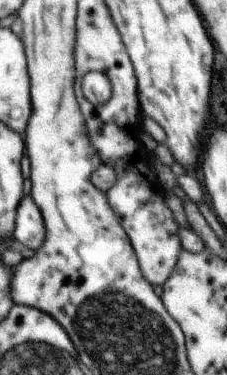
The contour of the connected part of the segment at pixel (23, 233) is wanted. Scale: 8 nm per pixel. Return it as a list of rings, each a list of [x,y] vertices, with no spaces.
[[[32,195],[24,197],[17,211],[16,239],[29,249],[38,251],[46,241],[46,223]]]

